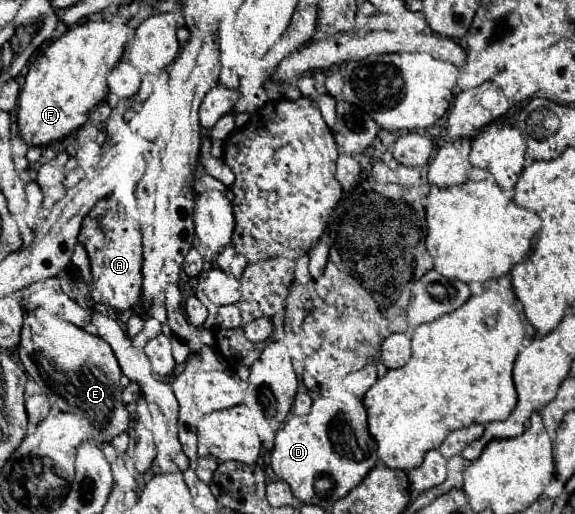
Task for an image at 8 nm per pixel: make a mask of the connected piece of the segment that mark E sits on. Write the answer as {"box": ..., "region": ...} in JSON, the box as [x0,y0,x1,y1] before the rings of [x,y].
{"box":[17,308,129,442],"region":[[[35,308],[25,314],[25,324],[23,324],[17,348],[19,348],[21,366],[25,368],[29,378],[33,378],[37,382],[39,390],[45,396],[49,396],[49,400],[57,408],[73,412],[73,414],[81,414],[85,432],[89,438],[95,438],[97,442],[109,442],[117,434],[121,434],[129,428],[129,414],[125,410],[125,404],[121,402],[121,390],[123,390],[119,384],[121,368],[117,364],[117,358],[115,358],[111,346],[101,336],[91,334],[85,328],[79,328],[79,326],[51,314],[45,308]]]}

